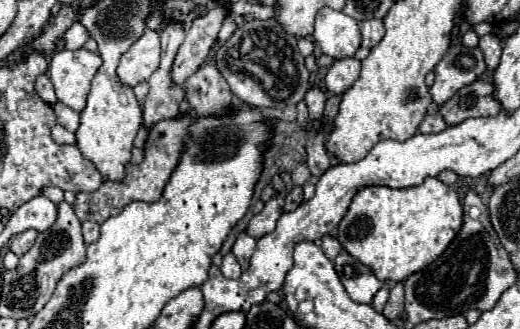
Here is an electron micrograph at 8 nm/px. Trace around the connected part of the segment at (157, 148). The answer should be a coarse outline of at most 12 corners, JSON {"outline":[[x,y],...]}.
{"outline":[[193,118],[149,130],[145,158],[121,182],[77,194],[81,222],[103,224],[129,202],[157,202],[175,170]]}

